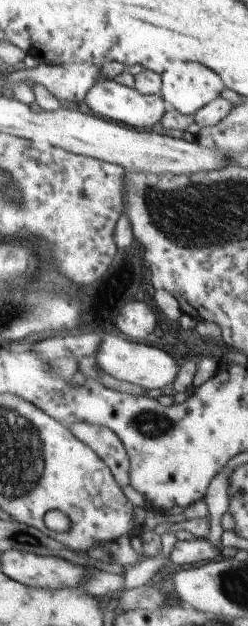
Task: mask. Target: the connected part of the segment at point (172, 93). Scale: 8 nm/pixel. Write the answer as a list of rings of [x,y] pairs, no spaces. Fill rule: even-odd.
[[[199,62],[175,64],[160,75],[160,97],[179,114],[195,114],[224,89],[220,76]]]

